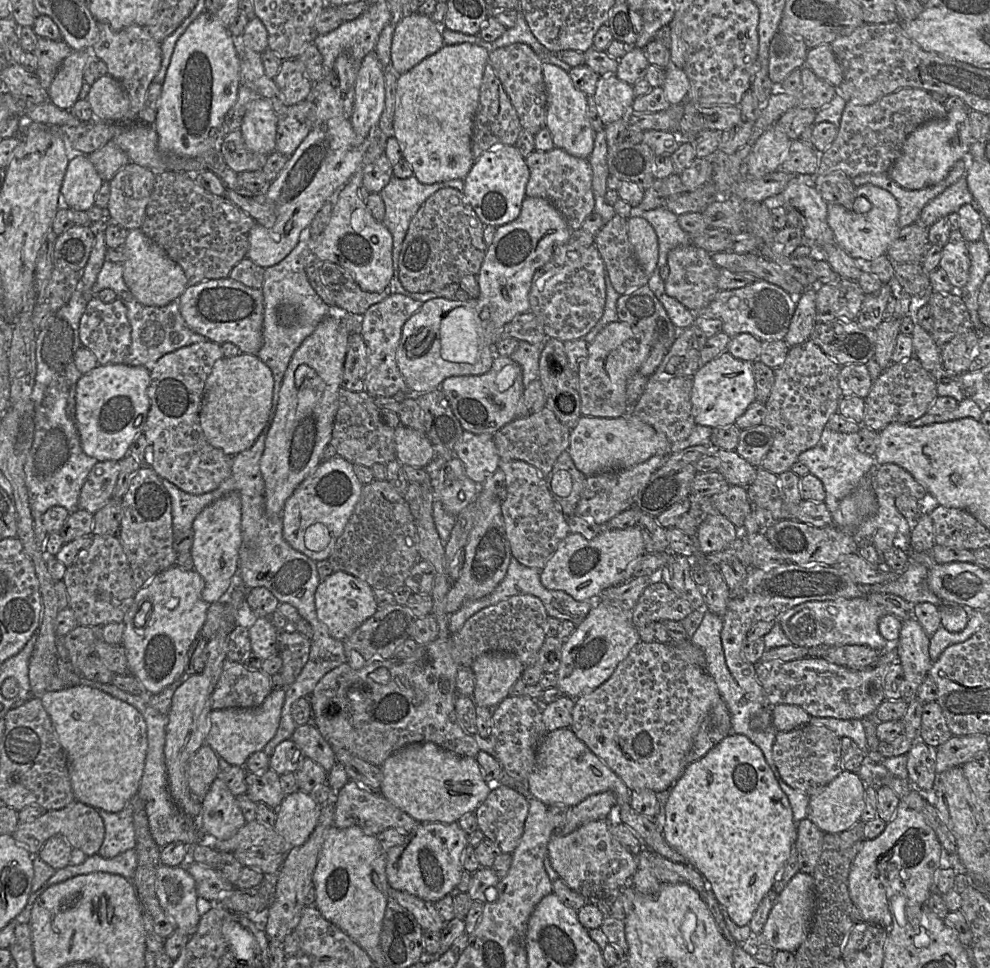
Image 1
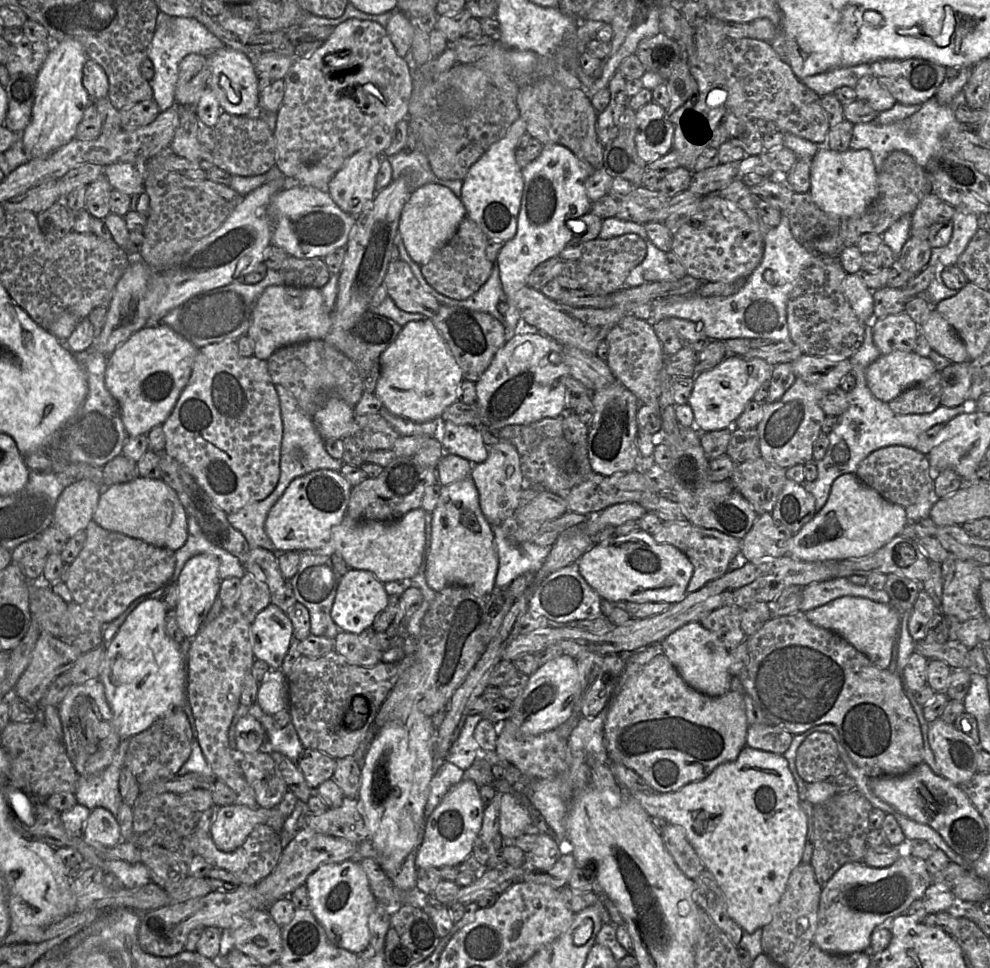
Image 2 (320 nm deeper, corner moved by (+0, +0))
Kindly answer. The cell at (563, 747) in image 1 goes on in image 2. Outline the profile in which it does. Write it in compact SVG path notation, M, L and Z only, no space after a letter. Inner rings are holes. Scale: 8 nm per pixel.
M746 746L741 750L735 761L719 765L705 779L689 783L676 792L644 793L641 791L627 791L627 793L635 798L651 817L658 816L664 818L668 821L668 823L679 825L684 829L689 842L703 862L705 869L709 870L713 874L718 886L722 890L729 916L745 932L752 934L757 929L762 929L770 923L774 907L778 904L785 892L786 885L792 871L801 863L808 832L807 816L800 806L798 787L789 769L788 761L783 755Z

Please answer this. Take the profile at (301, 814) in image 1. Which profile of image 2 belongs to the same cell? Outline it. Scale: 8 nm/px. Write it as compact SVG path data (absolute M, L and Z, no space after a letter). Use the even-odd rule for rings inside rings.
M239 804L223 805L218 807L209 833L218 849L232 852L245 842L255 826L266 824L272 817L281 817L277 807L249 808Z

